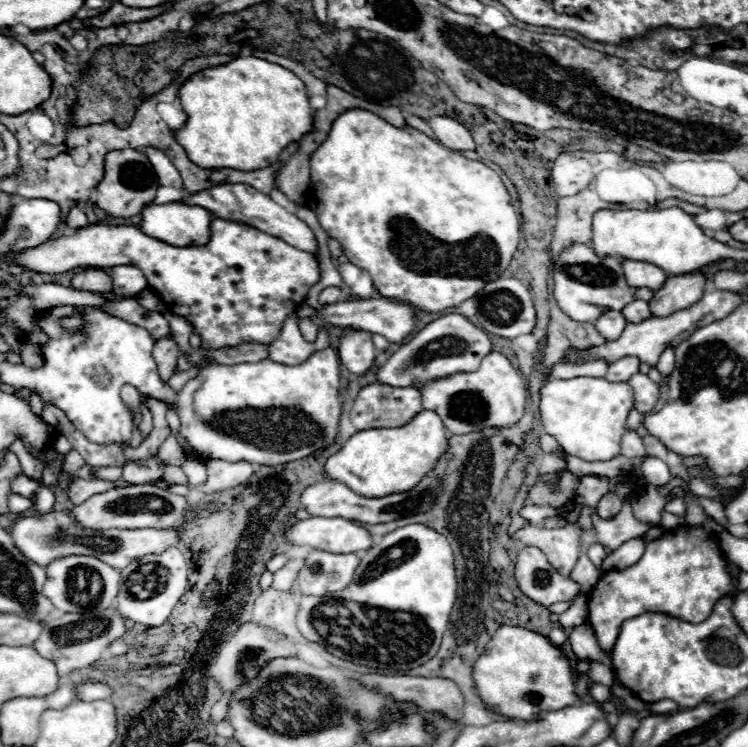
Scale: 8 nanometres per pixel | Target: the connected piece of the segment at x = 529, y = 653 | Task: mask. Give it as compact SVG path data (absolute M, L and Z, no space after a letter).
M502 625L474 663L472 677L486 707L510 719L532 721L536 713L562 709L578 701L576 671L564 653L540 633L524 627Z

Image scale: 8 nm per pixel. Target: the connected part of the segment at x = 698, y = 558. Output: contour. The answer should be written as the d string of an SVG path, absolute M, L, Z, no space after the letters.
M682 525L648 543L636 565L614 569L600 577L588 595L588 623L592 625L600 647L610 651L624 621L652 611L688 623L700 623L710 617L716 601L728 595L730 589L732 577L726 571L726 559L720 553L716 537L702 531L702 527Z

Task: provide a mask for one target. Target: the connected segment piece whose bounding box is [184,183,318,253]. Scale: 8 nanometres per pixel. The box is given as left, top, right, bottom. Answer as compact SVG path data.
M220 183L220 185L214 185L210 189L204 189L200 193L192 193L192 195L186 195L184 199L188 205L198 205L198 207L204 207L208 209L214 217L220 217L220 219L228 219L228 221L236 221L236 223L244 223L244 225L250 225L250 227L256 227L268 235L274 235L274 237L280 237L284 239L286 243L290 243L292 247L298 247L302 251L310 251L310 253L316 253L316 239L312 235L312 229L300 221L294 213L288 213L284 207L280 207L276 201L272 201L268 195L256 191L254 187L250 185L234 185L234 183Z

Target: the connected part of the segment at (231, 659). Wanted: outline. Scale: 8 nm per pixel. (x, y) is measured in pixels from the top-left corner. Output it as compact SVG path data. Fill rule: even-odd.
M248 621L244 625L240 625L240 629L236 629L236 633L232 637L228 637L226 641L222 641L218 655L214 657L212 663L208 663L208 675L218 683L218 687L222 689L222 699L212 707L212 721L218 723L226 717L228 713L228 701L232 699L232 693L236 693L236 689L240 689L240 685L246 685L248 681L256 679L262 671L262 667L276 657L298 657L296 645L282 635L280 639L272 639L272 629L254 621Z

